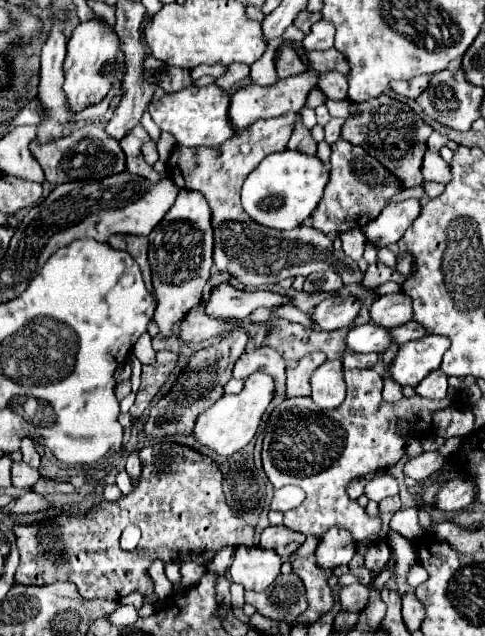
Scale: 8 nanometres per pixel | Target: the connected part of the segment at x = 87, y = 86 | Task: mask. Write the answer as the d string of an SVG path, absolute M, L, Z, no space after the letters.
M88 20L78 24L68 40L68 54L64 62L64 94L72 112L82 112L90 104L102 102L110 92L112 82L124 78L124 54L120 52L120 40L108 24Z

